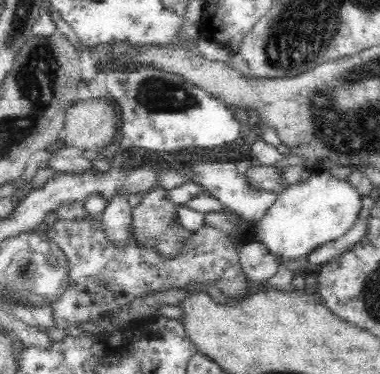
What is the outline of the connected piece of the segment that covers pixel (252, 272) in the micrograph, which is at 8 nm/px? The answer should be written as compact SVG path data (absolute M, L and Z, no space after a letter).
M256 240L246 242L238 251L240 265L247 280L251 282L253 288L263 288L266 281L278 270L279 258Z

